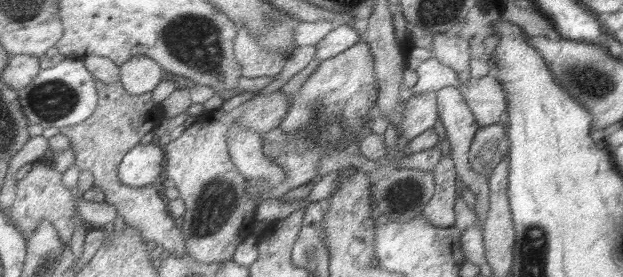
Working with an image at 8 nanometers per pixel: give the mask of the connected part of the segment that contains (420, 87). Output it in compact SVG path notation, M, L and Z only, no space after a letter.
M428 58L428 60L420 62L414 72L418 74L418 82L412 88L412 96L438 92L446 86L456 86L458 88L458 84L464 82L464 80L458 78L458 74L452 68L440 64L436 58Z

